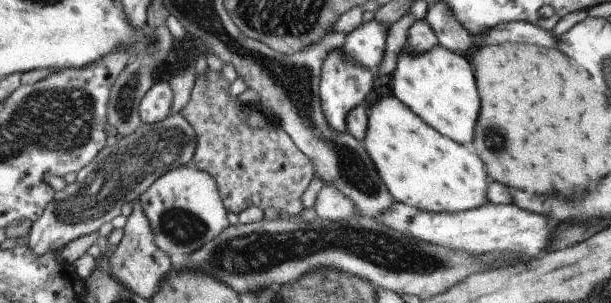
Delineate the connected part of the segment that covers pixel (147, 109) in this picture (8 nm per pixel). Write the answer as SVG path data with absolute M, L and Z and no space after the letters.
M156 81L139 104L143 123L155 124L164 121L173 112L174 92L168 81Z

